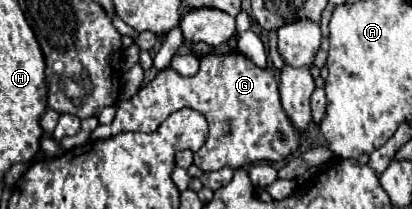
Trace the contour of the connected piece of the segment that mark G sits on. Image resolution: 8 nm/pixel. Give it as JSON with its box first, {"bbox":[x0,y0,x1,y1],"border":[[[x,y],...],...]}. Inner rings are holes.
{"bbox":[91,50,299,172],"border":[[[231,50],[229,54],[201,56],[199,72],[189,78],[181,76],[173,68],[163,68],[133,98],[119,102],[111,126],[99,124],[91,138],[109,138],[131,128],[139,132],[153,132],[165,120],[165,116],[181,108],[201,112],[209,124],[209,136],[195,152],[195,164],[203,172],[215,172],[223,166],[237,170],[255,162],[281,162],[299,148],[299,132],[291,126],[281,108],[275,74],[269,68],[257,68],[237,50]]]}

